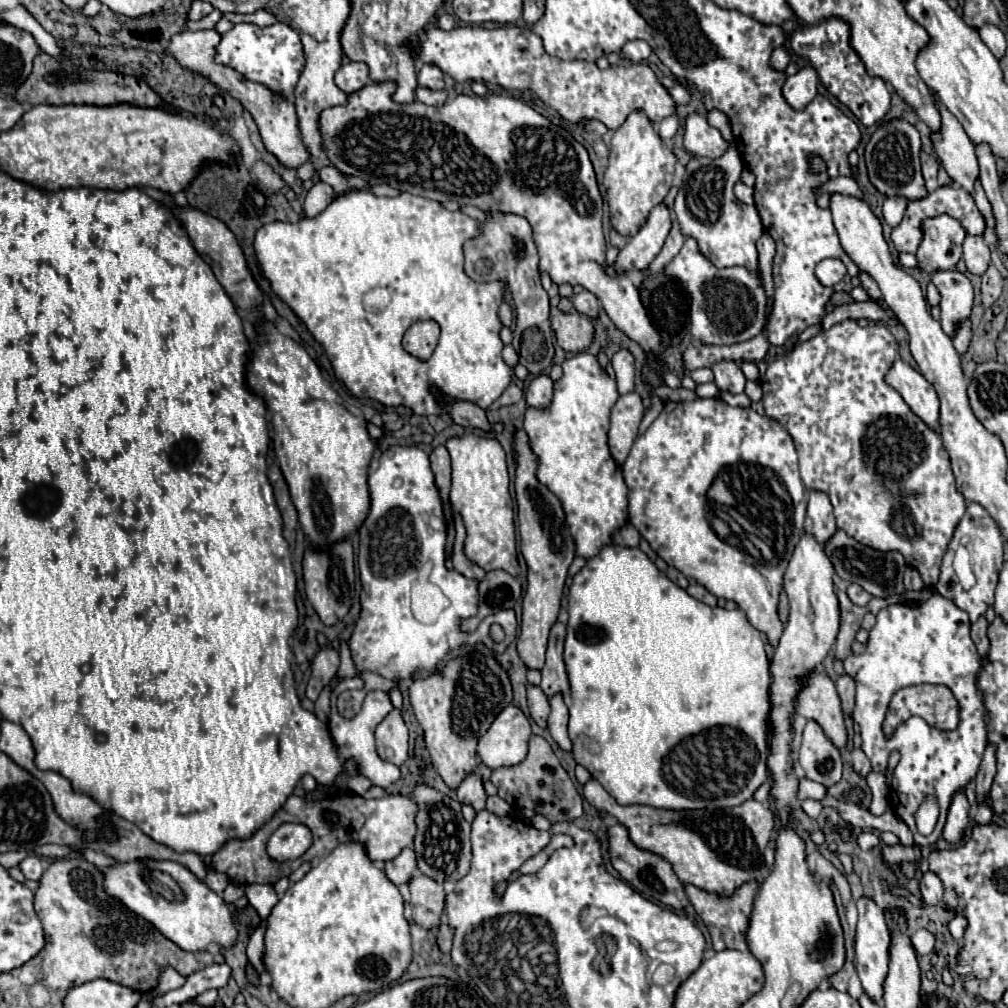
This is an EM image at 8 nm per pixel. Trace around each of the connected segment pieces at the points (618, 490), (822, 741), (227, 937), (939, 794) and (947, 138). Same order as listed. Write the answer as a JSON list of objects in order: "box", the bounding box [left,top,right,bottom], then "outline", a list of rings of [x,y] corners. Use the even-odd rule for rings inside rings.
[{"box":[525,353,627,559],"outline":[[[579,353],[563,361],[563,377],[555,381],[555,393],[549,409],[527,409],[525,431],[529,435],[529,445],[537,455],[537,479],[555,493],[563,505],[565,519],[569,523],[571,535],[575,539],[577,555],[591,559],[601,547],[611,543],[611,533],[627,523],[627,485],[623,473],[607,447],[609,431],[609,411],[619,399],[615,379],[601,371],[597,357],[589,353]]]},{"box":[797,721,843,787],"outline":[[[807,721],[801,737],[797,761],[803,767],[805,777],[811,781],[833,787],[841,779],[841,771],[843,771],[841,751],[823,733],[817,721]]]},{"box":[103,861,237,953],"outline":[[[129,861],[129,863],[117,863],[103,871],[105,875],[105,891],[119,901],[123,901],[131,911],[145,917],[149,923],[153,923],[167,939],[175,941],[181,949],[187,949],[189,953],[197,953],[209,947],[209,943],[215,943],[223,949],[231,949],[237,943],[237,925],[235,917],[229,909],[229,905],[223,901],[221,895],[217,895],[213,889],[209,889],[203,881],[199,881],[189,869],[183,869],[183,865],[175,861]],[[147,871],[163,871],[169,873],[183,889],[185,901],[183,903],[171,903],[163,899],[161,895],[153,893],[149,885],[145,883],[143,875]]]},{"box":[843,593,987,847],"outline":[[[937,593],[925,603],[895,603],[877,613],[877,623],[869,631],[867,649],[861,655],[849,655],[843,663],[847,675],[857,685],[853,719],[861,727],[861,749],[869,757],[873,771],[886,775],[891,751],[901,755],[891,781],[891,809],[907,823],[915,837],[915,845],[919,847],[933,847],[937,843],[947,821],[951,797],[977,777],[987,747],[987,713],[981,693],[975,689],[979,655],[975,653],[969,627],[971,621],[967,613]],[[915,683],[945,685],[953,691],[961,705],[961,719],[955,731],[941,731],[921,717],[909,717],[891,737],[885,737],[881,725],[891,697],[901,687]],[[927,795],[937,797],[941,813],[935,831],[929,837],[923,837],[915,829],[915,811]]]},{"box":[931,103,979,195],"outline":[[[937,103],[937,107],[941,111],[943,125],[939,133],[931,135],[935,151],[949,177],[965,191],[975,195],[975,181],[979,179],[979,161],[975,157],[975,145],[971,143],[959,121],[941,103]]]}]

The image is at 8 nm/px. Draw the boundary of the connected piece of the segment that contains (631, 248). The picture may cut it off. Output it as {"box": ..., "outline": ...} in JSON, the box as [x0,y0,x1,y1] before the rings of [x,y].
{"box":[615,203,671,275],"outline":[[[661,203],[649,213],[647,225],[637,235],[633,235],[629,243],[619,251],[615,271],[619,275],[631,269],[645,271],[649,263],[657,257],[659,249],[663,247],[669,229],[671,229],[671,215],[669,209]]]}

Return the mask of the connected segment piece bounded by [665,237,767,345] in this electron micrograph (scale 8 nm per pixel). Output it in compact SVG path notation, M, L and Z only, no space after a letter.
M693 237L685 239L679 255L665 267L665 275L675 277L691 299L691 335L693 339L705 345L733 345L741 341L749 341L765 329L765 307L767 295L763 285L761 269L749 271L745 267L727 267L719 269L703 253L699 253L699 245Z

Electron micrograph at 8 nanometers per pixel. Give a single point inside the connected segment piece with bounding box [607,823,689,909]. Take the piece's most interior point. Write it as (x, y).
(648, 873)

